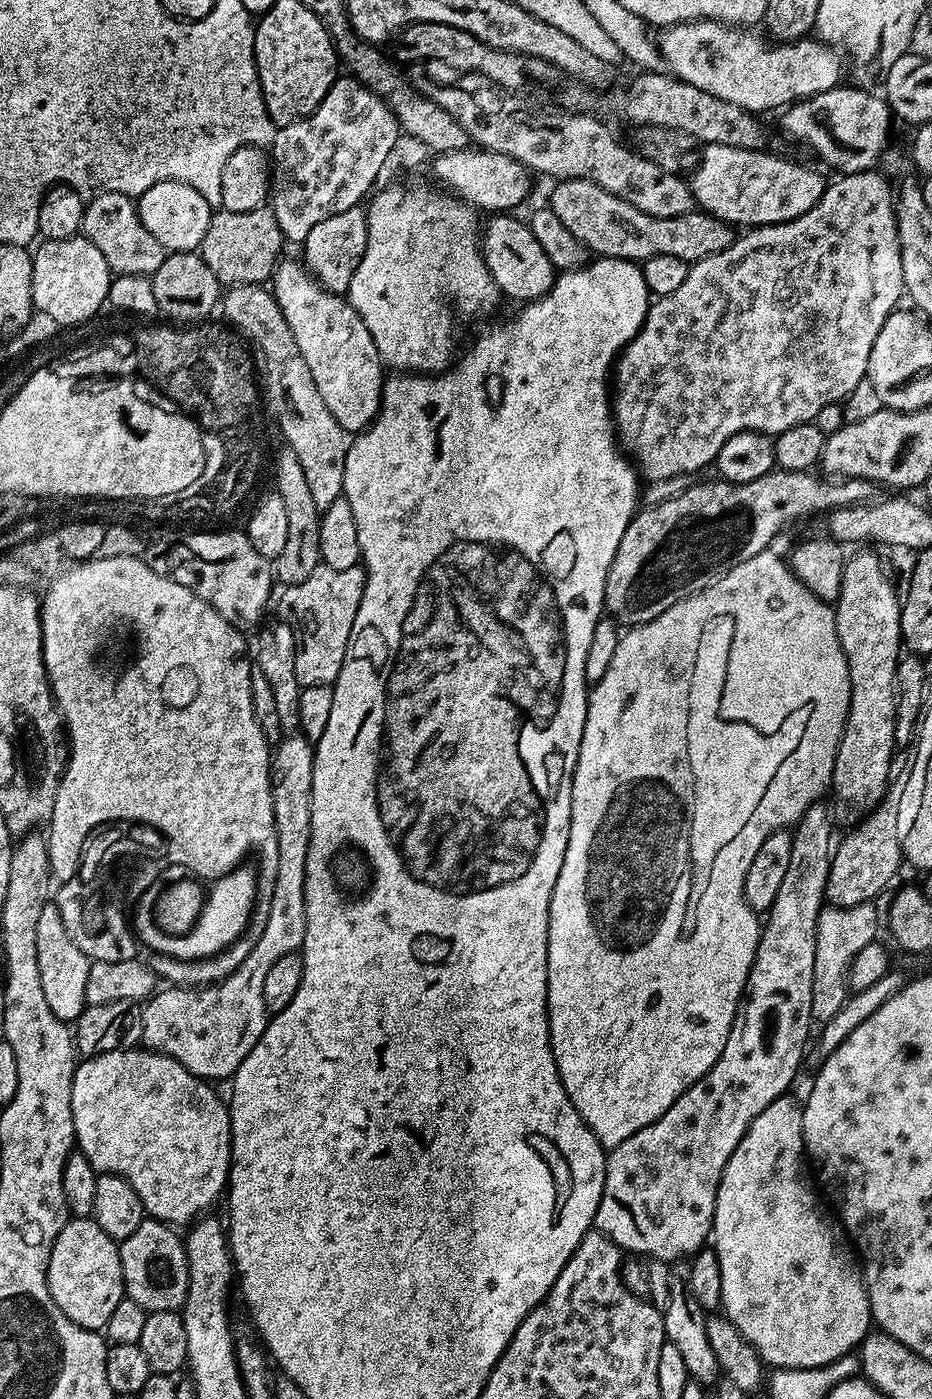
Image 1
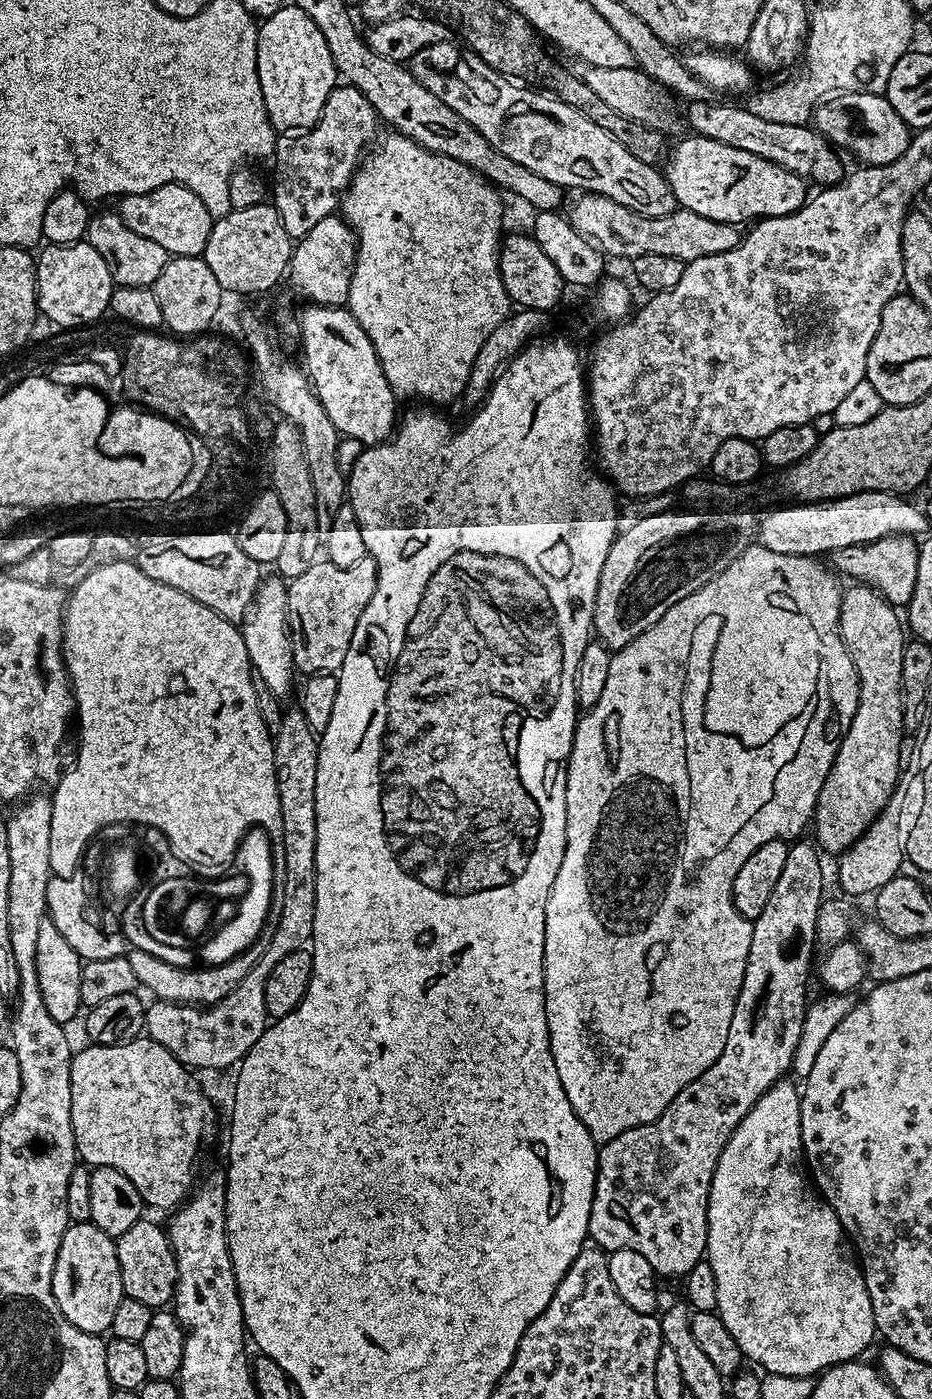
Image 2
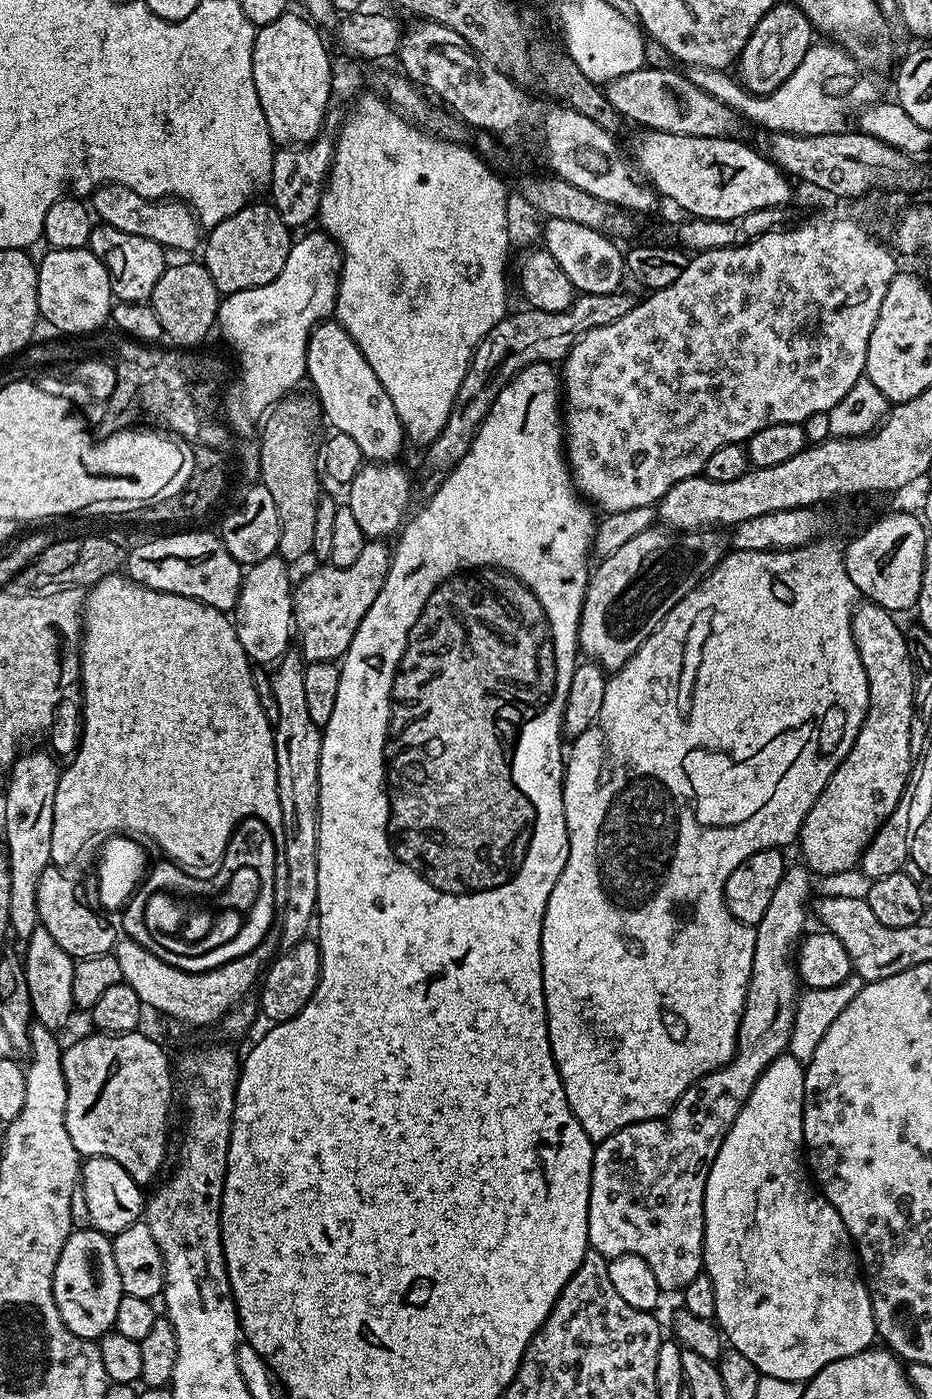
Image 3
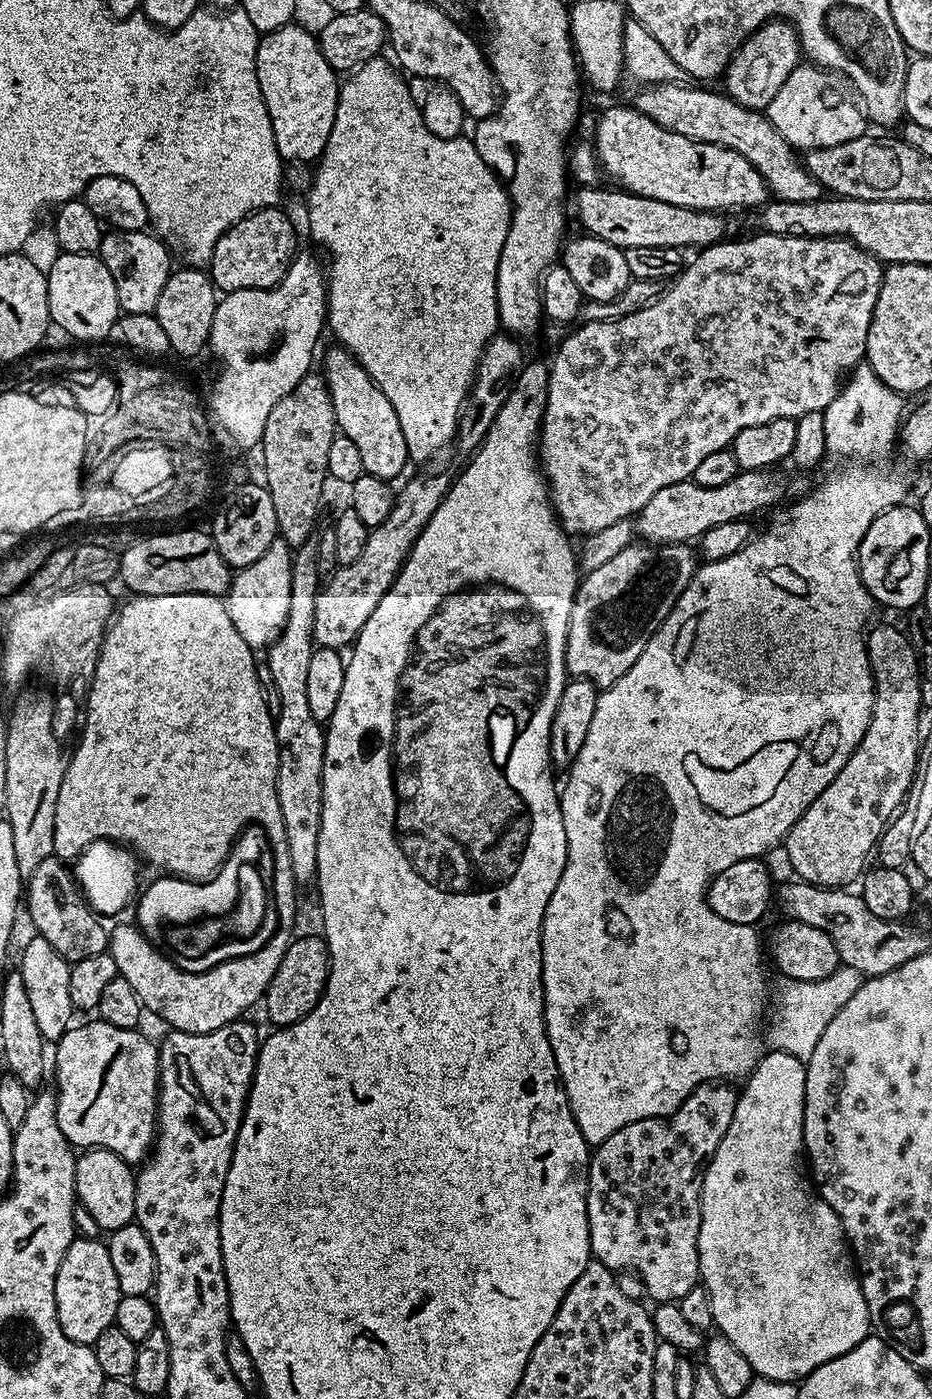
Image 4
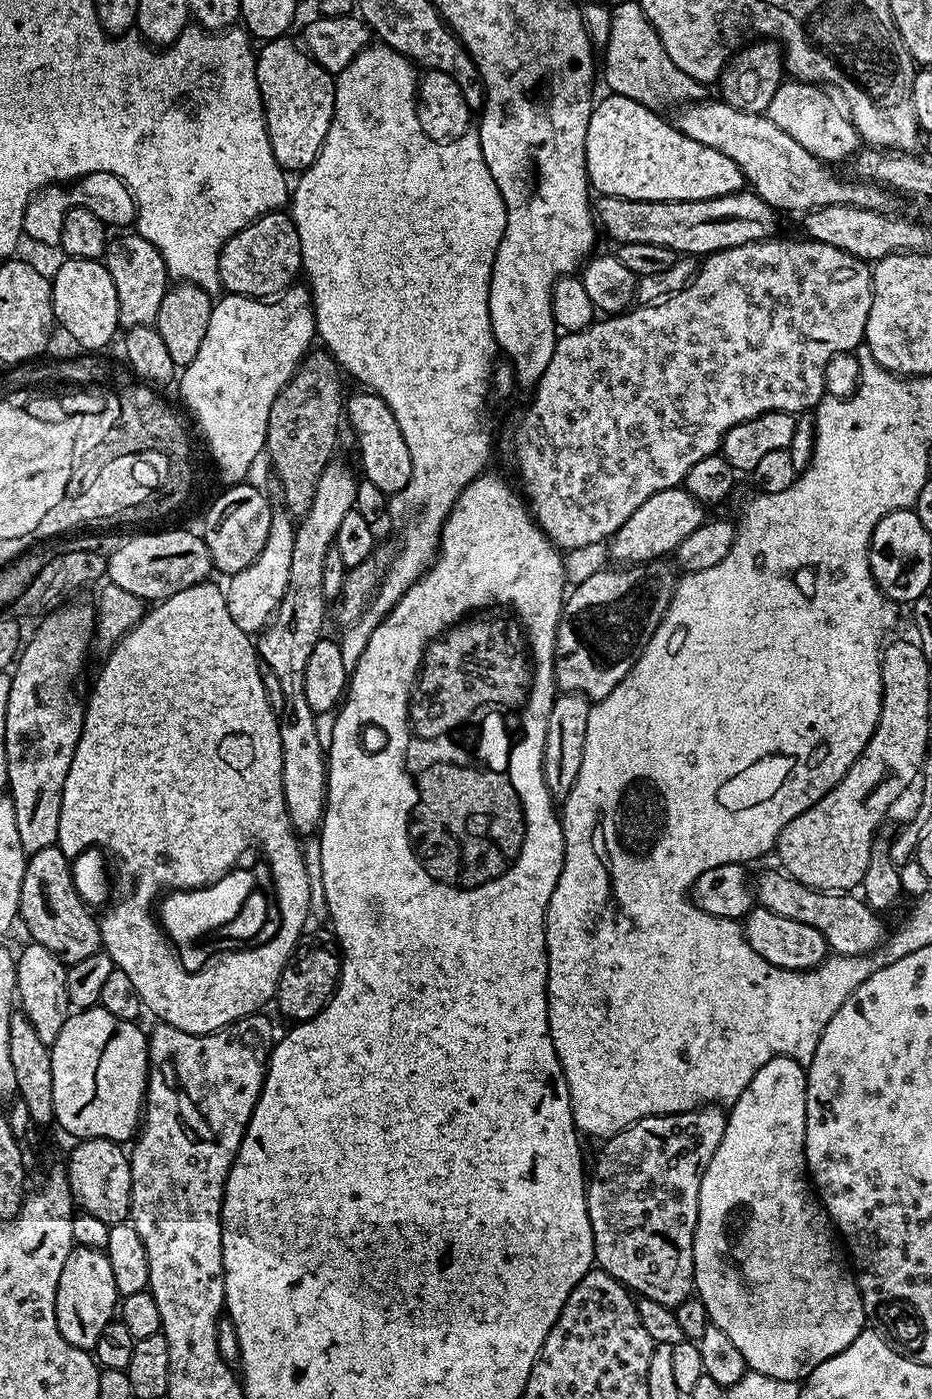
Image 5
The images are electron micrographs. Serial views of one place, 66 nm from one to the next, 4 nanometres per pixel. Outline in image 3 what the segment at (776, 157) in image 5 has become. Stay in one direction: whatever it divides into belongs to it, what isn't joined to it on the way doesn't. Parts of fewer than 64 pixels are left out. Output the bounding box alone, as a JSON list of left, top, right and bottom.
[606,66,742,137]

